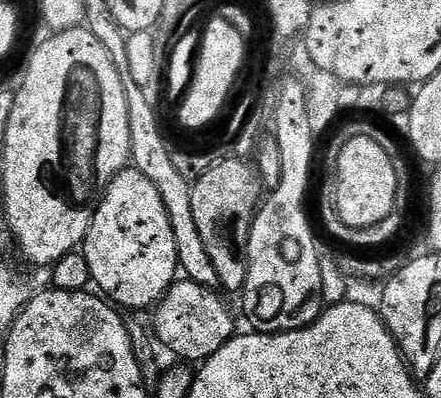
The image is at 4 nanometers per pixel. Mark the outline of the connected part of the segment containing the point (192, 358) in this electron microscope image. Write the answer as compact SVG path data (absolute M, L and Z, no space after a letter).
M182 278L174 282L173 286L165 292L161 302L157 304L153 315L153 331L157 334L157 339L173 355L178 355L178 360L184 361L189 365L200 365L206 359L210 359L219 348L232 339L235 334L233 328L233 315L229 312L229 307L219 297L216 290L209 290L205 287L193 283L189 278Z

